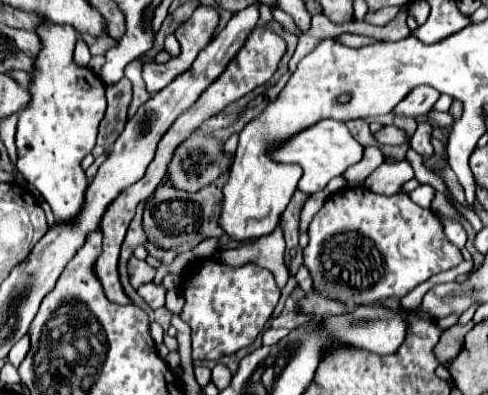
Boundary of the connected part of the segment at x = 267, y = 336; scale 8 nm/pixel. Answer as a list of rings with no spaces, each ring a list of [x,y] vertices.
[[[267,328],[265,332],[263,332],[263,344],[265,346],[273,346],[273,344],[277,344],[281,338],[285,338],[289,334],[289,330],[275,330],[275,328]]]

